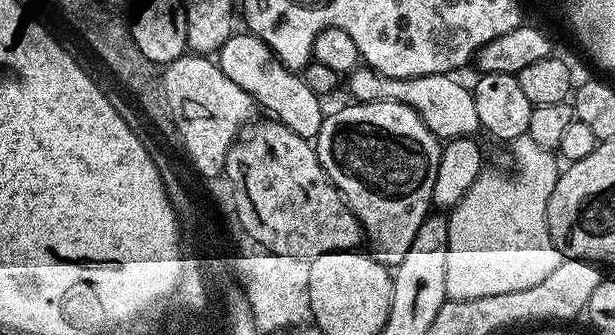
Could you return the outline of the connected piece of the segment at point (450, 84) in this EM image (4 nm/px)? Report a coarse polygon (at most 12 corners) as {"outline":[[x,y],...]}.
{"outline":[[454,74],[348,76],[357,103],[412,106],[442,142],[480,128],[474,93]]}

